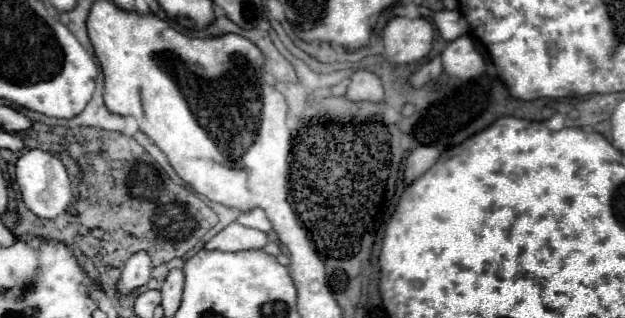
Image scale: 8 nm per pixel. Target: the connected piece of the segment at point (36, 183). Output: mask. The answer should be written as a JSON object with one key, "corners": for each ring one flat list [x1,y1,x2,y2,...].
{"corners":[[32,148,28,152,24,152,18,160,16,160,16,184,20,188,22,200,26,204,26,208,30,212,34,212,40,218,56,218,60,216,66,206,72,200,72,188,70,188,70,178,68,172,62,164,60,158,56,158,54,154,40,150,40,148]]}

